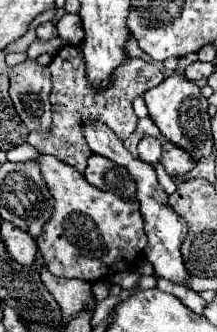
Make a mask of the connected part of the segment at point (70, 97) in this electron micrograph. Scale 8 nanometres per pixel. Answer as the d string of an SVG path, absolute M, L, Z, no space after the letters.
M62 46L52 64L48 66L52 72L52 92L50 92L50 104L52 104L52 128L50 132L30 132L28 142L40 152L40 154L50 154L58 160L62 160L64 164L70 164L72 168L76 168L80 174L84 172L84 166L88 162L88 156L92 154L90 146L86 144L86 138L82 134L82 120L86 118L96 118L104 124L108 124L116 136L120 136L122 140L126 140L134 130L136 130L136 114L132 110L132 100L138 94L144 94L146 90L158 86L164 76L162 72L144 60L136 60L136 58L126 58L126 64L118 68L118 72L114 74L114 82L108 90L94 90L86 78L84 72L84 56L80 54L80 46Z

